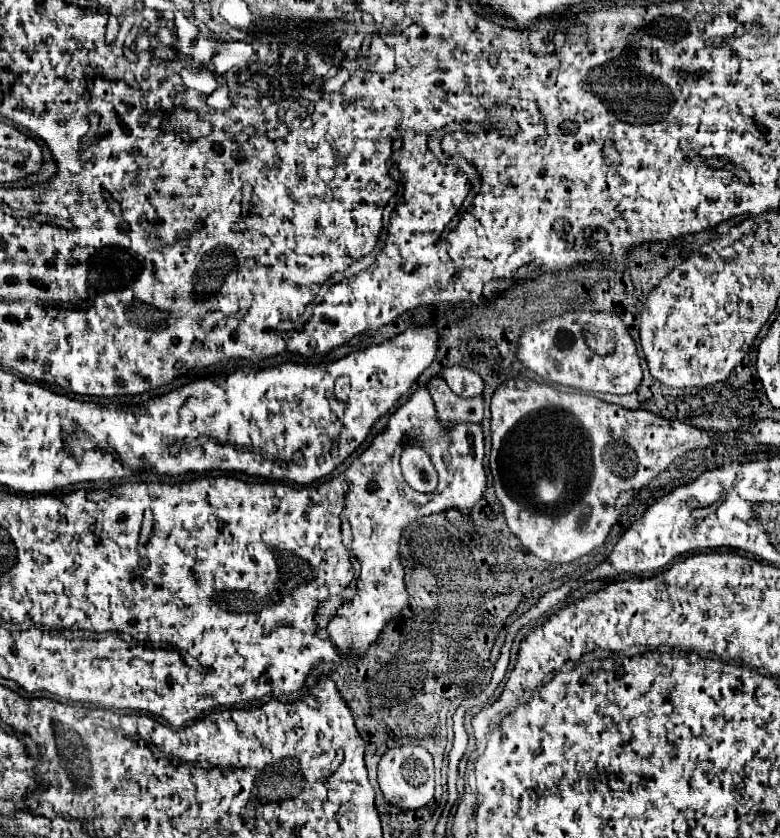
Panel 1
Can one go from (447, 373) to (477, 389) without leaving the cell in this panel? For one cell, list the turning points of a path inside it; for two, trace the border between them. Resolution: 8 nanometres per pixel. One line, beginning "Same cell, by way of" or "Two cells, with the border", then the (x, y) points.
Same cell, by way of (467, 374)

